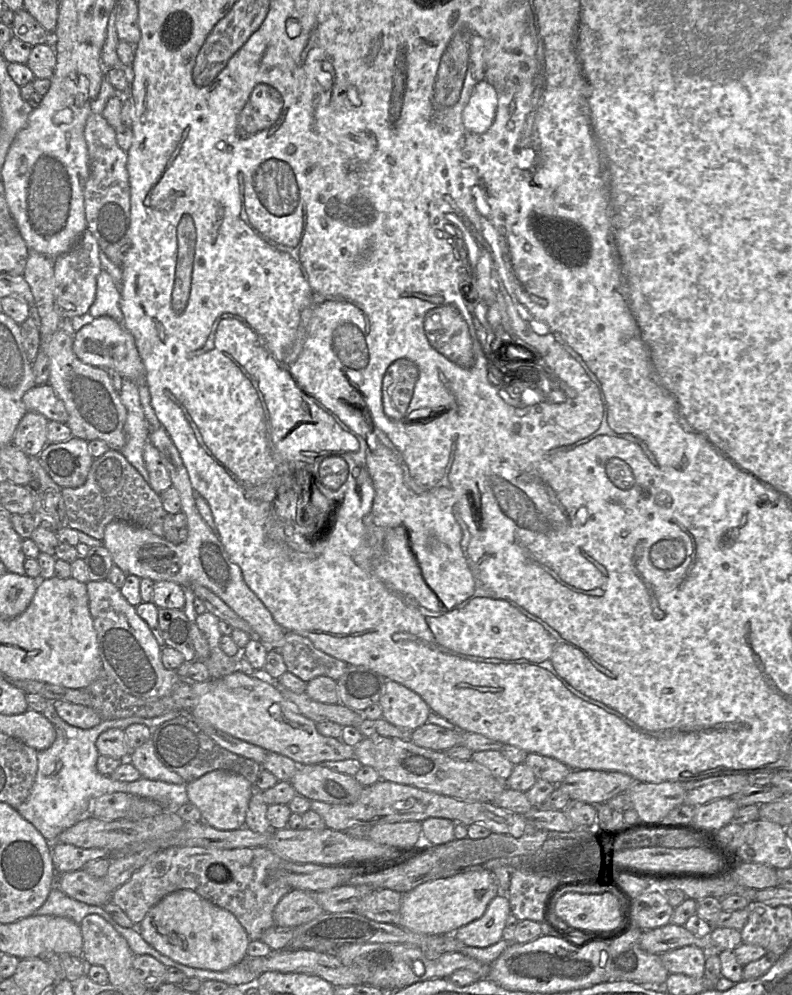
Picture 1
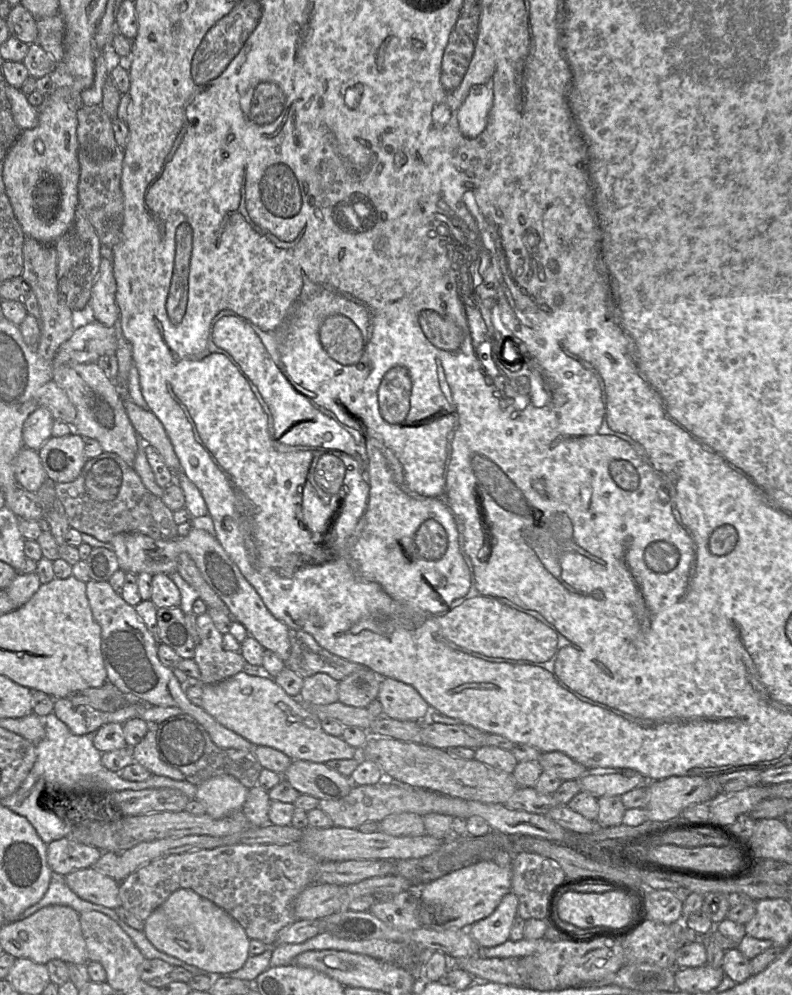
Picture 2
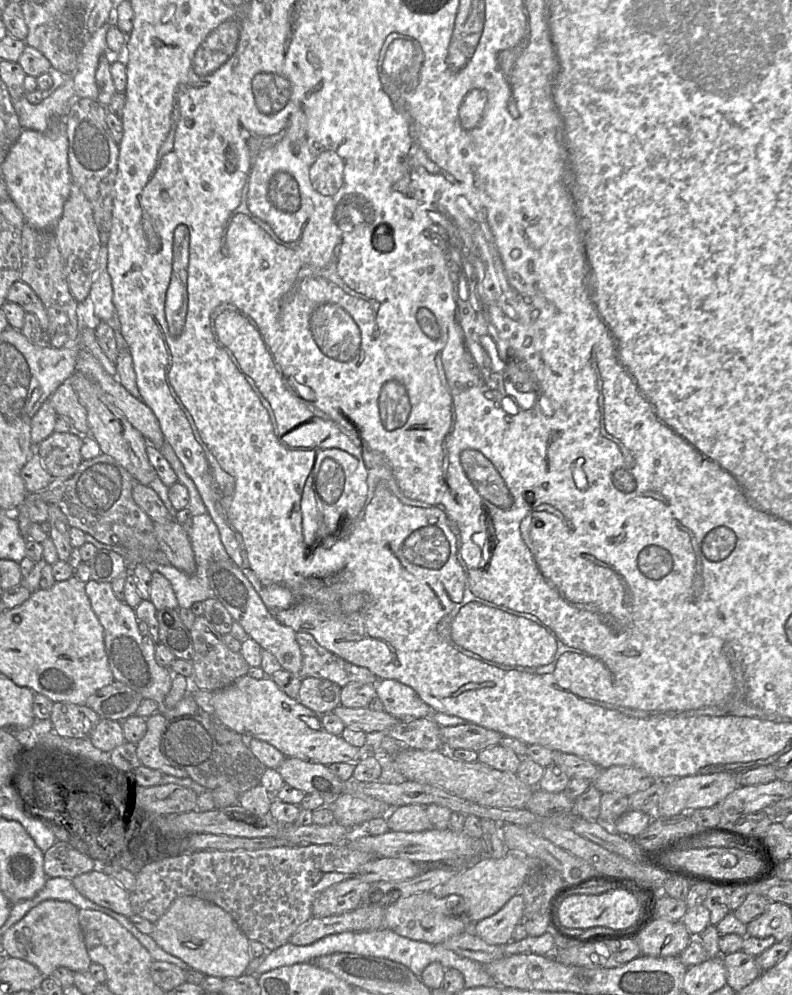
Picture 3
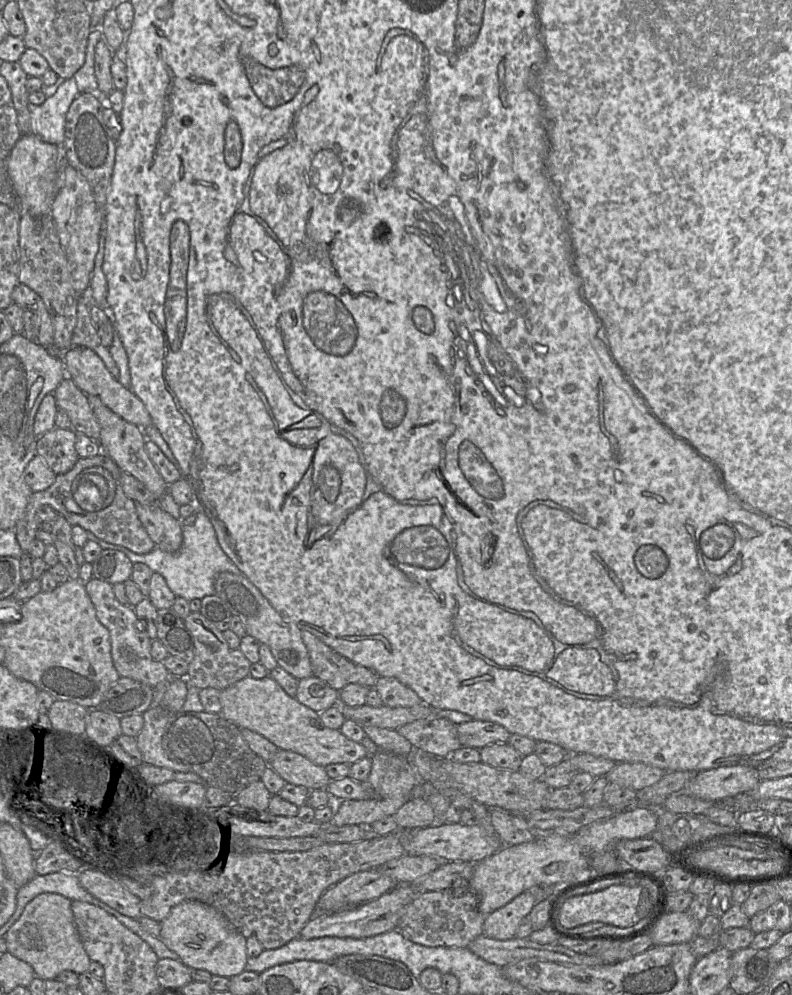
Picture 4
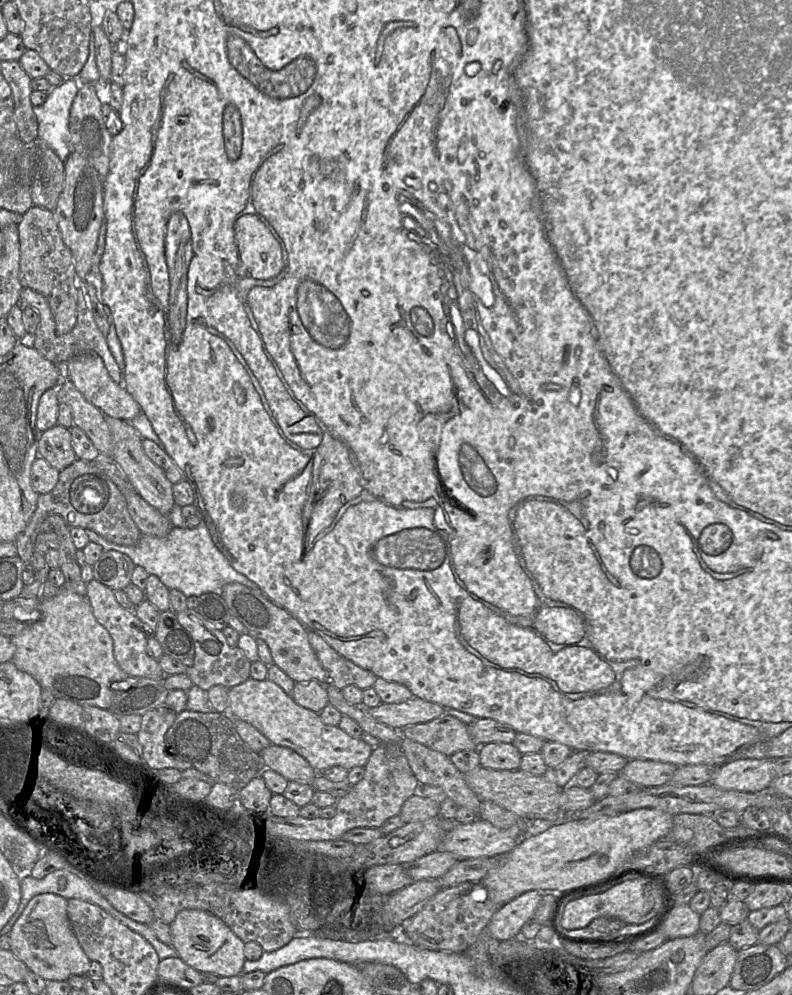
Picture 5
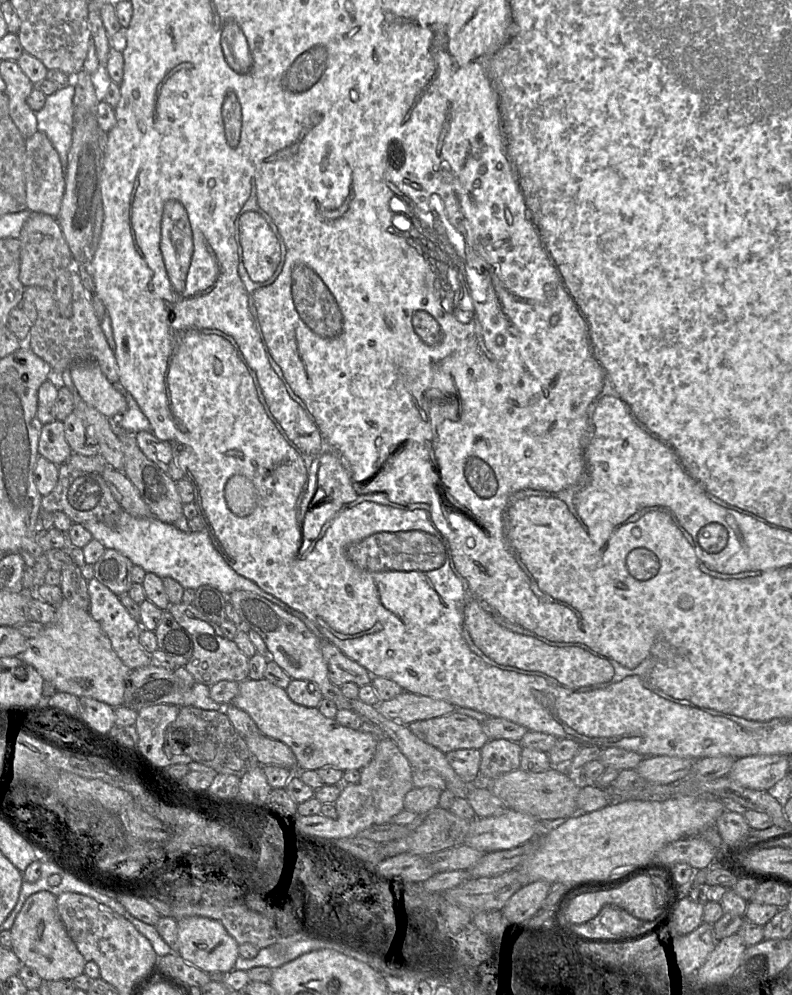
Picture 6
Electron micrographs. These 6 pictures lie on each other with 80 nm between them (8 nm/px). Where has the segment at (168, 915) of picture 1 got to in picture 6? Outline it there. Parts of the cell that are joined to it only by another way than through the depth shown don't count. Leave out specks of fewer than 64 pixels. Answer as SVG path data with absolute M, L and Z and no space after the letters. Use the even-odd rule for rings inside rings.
M188 916L178 921L178 954L205 972L229 973L239 957L239 944L221 922L206 917Z

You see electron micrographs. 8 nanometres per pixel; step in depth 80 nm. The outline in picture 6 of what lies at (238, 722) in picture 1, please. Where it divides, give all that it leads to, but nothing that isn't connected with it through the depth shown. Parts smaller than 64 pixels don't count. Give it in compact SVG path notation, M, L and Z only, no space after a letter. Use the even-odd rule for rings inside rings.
M248 678L240 682L239 691L231 703L245 711L263 735L290 747L297 759L298 770L318 770L324 767L334 767L343 772L362 770L372 760L378 744L378 738L366 730L344 727L336 719L323 716L318 708L294 703L285 689L266 679Z

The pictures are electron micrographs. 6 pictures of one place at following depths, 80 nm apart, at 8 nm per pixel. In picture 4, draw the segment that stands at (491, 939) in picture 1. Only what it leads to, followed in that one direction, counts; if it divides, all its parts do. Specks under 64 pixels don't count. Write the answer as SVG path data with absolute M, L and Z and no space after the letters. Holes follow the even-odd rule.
M523 892L505 906L485 916L483 935L496 940L509 940L516 936L520 922L536 904L531 892Z

